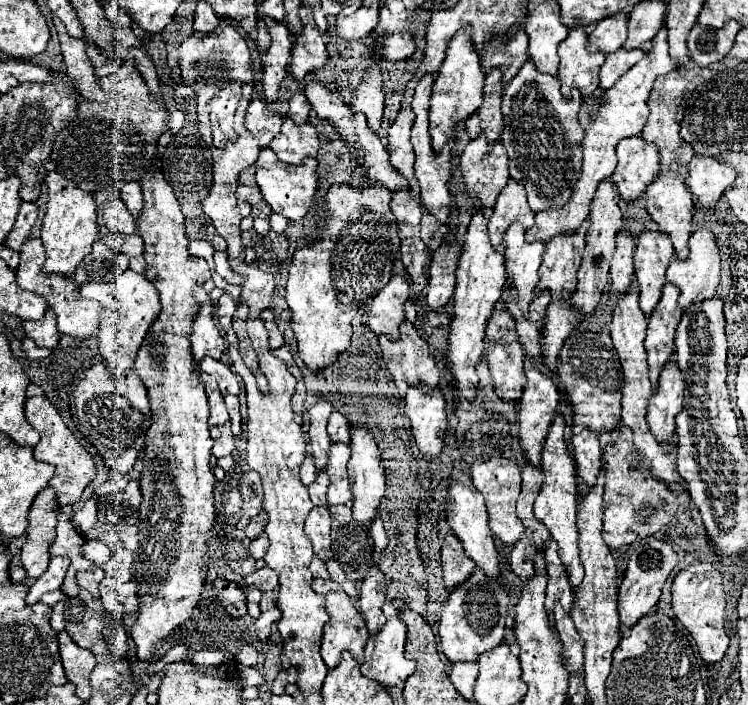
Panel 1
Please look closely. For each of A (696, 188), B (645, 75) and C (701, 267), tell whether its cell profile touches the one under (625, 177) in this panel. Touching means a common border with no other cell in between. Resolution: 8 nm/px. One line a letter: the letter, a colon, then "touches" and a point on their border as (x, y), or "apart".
A: apart
B: touches (615, 151)
C: apart

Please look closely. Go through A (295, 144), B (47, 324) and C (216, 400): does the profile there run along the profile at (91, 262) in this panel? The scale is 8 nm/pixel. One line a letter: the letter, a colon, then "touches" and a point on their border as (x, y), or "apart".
A: apart
B: apart
C: apart

